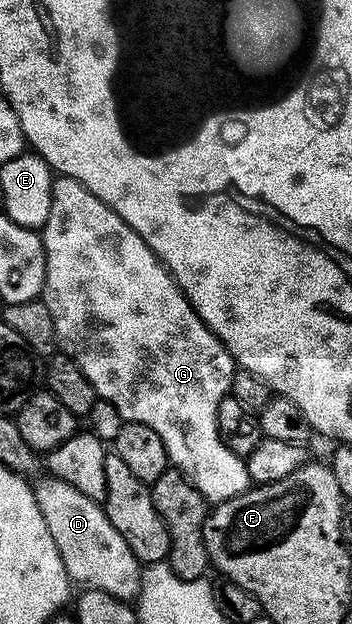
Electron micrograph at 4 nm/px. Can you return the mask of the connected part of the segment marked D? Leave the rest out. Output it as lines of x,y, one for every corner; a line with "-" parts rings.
46,478
35,488
35,501
41,510
41,518
45,518
45,526
49,534
53,534
53,542
57,546
57,554
61,554
63,570
68,581
76,580
84,589
96,588
107,594
113,594
118,600
134,601
141,592
141,565
129,550
129,542
117,534
113,522
109,522
107,511
100,501
81,494
81,490
73,490
69,482
61,482
54,478

